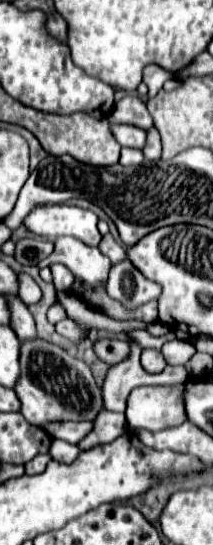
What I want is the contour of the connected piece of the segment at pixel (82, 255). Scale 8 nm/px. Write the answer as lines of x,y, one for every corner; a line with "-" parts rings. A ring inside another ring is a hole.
62,237
54,241
54,253
44,259
46,265
62,263
66,265
78,279
92,287
104,287
108,283
110,259
98,249
84,245
76,237

